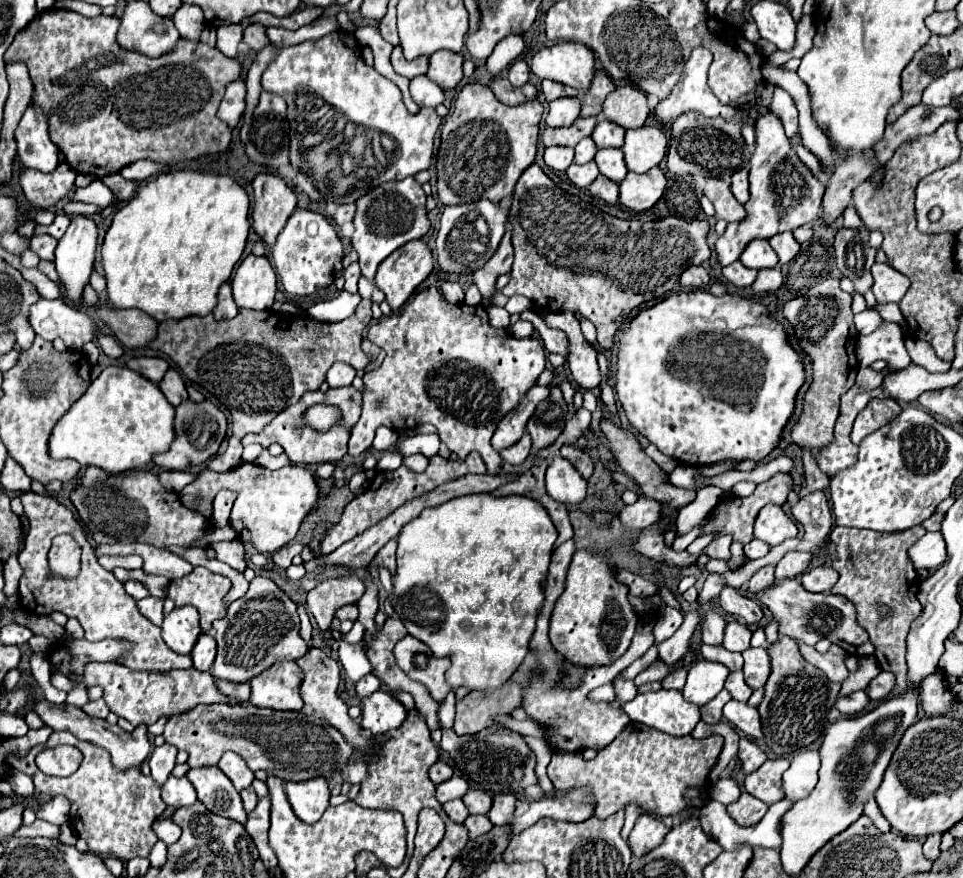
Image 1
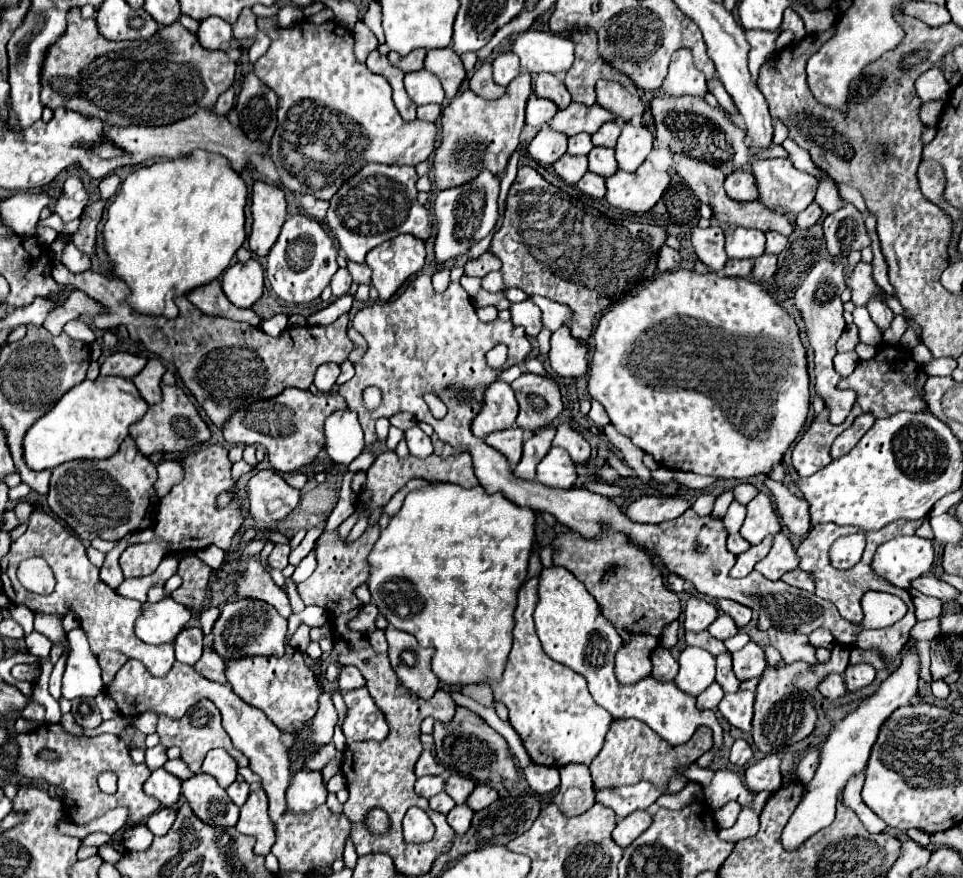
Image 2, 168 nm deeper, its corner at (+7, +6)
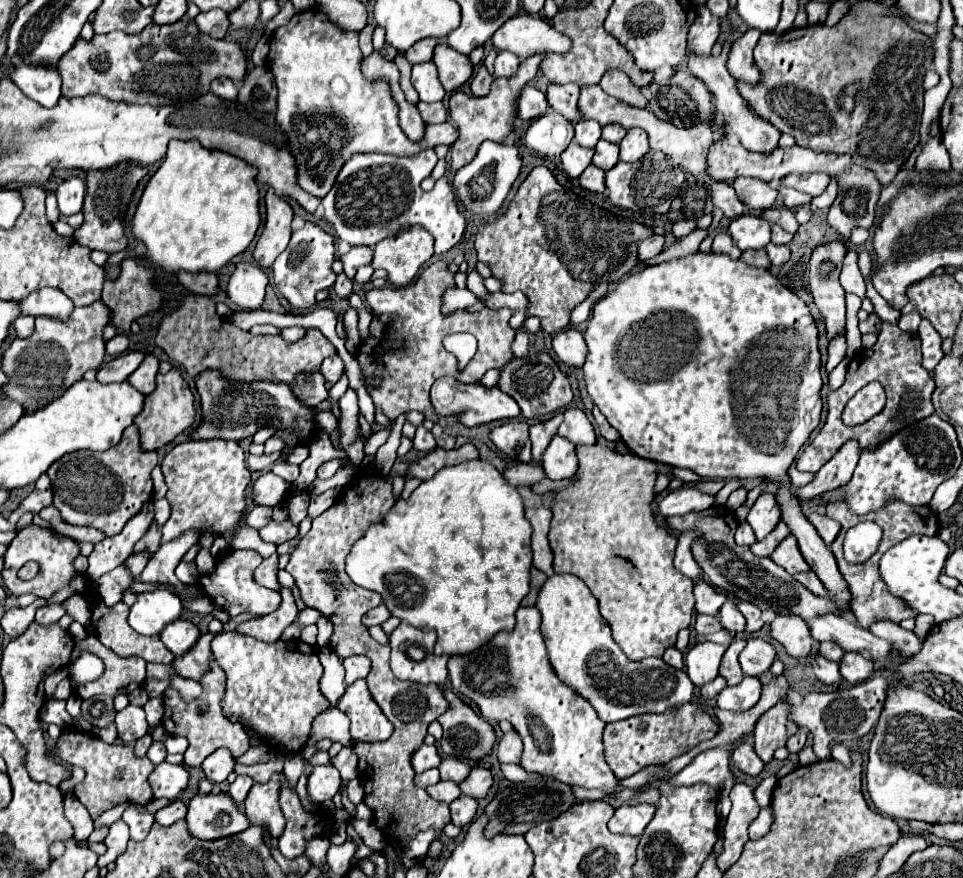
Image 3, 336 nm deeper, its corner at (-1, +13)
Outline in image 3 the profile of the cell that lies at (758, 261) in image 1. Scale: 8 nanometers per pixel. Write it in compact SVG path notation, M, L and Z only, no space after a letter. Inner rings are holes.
M743 214L731 220L729 234L739 250L765 248L771 242L771 224L757 214Z

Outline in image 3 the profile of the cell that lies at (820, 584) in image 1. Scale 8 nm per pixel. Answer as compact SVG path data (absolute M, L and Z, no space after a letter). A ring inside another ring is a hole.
M813 570L795 574L795 580L799 580L805 588L809 588L809 590L811 590L813 594L817 594L817 596L829 596L829 592L825 592L825 586L821 584L821 580L817 580L817 574L815 574Z

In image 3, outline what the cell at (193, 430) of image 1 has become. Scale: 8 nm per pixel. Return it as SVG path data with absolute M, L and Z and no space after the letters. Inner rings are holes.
M171 370L167 374L157 376L157 388L153 394L145 398L145 408L133 420L141 434L141 446L149 450L159 450L161 446L169 444L175 436L185 432L195 422L195 404L189 384L183 380L179 370Z

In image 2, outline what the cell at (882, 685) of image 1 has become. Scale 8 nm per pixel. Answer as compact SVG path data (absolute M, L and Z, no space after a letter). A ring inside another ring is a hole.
M857 663L857 665L849 665L843 673L845 679L845 687L847 691L857 691L861 687L867 687L869 683L873 683L875 679L875 669L867 663Z

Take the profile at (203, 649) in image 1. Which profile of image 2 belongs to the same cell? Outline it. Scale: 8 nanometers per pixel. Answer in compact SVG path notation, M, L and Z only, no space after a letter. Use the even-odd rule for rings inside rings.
M185 627L179 631L177 639L173 641L175 647L175 659L179 663L195 665L197 659L201 657L201 647L203 647L203 633L197 627Z

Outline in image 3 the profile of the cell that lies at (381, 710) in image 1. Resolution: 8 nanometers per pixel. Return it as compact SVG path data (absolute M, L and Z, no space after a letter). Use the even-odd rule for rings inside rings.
M365 680L351 684L339 700L337 708L349 716L353 740L379 742L393 734L393 724L385 718L379 704L373 700Z

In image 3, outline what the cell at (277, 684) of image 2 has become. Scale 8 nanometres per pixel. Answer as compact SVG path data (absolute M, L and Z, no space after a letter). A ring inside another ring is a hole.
M237 632L217 634L211 648L217 664L221 664L227 674L227 692L223 698L225 716L233 722L251 726L261 738L285 744L293 752L301 750L311 734L313 718L329 706L329 700L319 690L323 666L317 648L303 640L277 640L275 644L265 644Z

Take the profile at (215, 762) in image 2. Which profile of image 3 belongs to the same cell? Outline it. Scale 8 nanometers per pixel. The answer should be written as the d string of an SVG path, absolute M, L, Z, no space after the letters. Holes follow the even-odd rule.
M217 748L213 754L209 754L203 762L205 768L205 776L215 782L215 784L221 784L227 780L227 776L235 770L235 758L233 754L227 750L227 748Z

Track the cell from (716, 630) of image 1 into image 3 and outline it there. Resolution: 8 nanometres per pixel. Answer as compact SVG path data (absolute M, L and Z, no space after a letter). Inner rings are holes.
M697 580L693 594L695 594L695 610L699 614L707 614L707 616L717 616L719 608L727 600L723 592L717 592L711 584L707 584L703 580Z

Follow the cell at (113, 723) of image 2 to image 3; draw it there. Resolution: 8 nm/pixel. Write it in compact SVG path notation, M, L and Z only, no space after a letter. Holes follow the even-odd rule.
M111 724L109 728L93 728L93 732L95 732L103 742L113 744L113 742L117 740L117 728L115 728L115 724Z

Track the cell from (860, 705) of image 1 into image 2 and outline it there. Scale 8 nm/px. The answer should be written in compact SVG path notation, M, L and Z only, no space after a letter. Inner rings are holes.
M827 675L819 685L817 685L819 693L827 699L839 699L841 695L845 695L845 681L841 675Z

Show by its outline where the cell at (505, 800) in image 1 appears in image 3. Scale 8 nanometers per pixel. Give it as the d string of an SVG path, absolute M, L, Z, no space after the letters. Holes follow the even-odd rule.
M473 768L471 774L459 784L461 792L465 796L471 796L475 800L481 800L487 796L487 792L491 790L493 786L493 776L487 768Z

